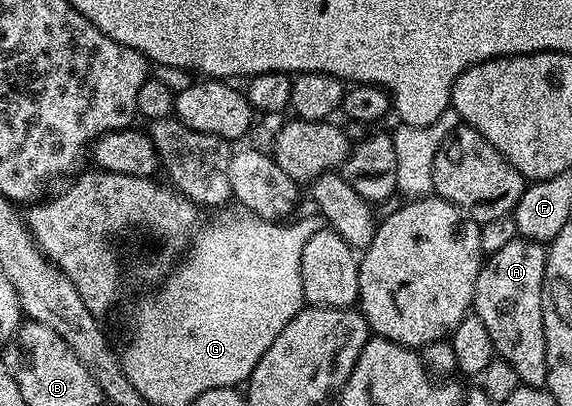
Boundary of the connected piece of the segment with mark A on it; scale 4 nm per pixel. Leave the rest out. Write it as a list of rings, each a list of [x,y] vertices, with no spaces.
[[[516,238],[484,259],[477,274],[474,315],[485,322],[498,359],[517,370],[520,385],[543,388],[547,382],[545,322],[543,321],[543,279],[547,248],[535,240]]]

